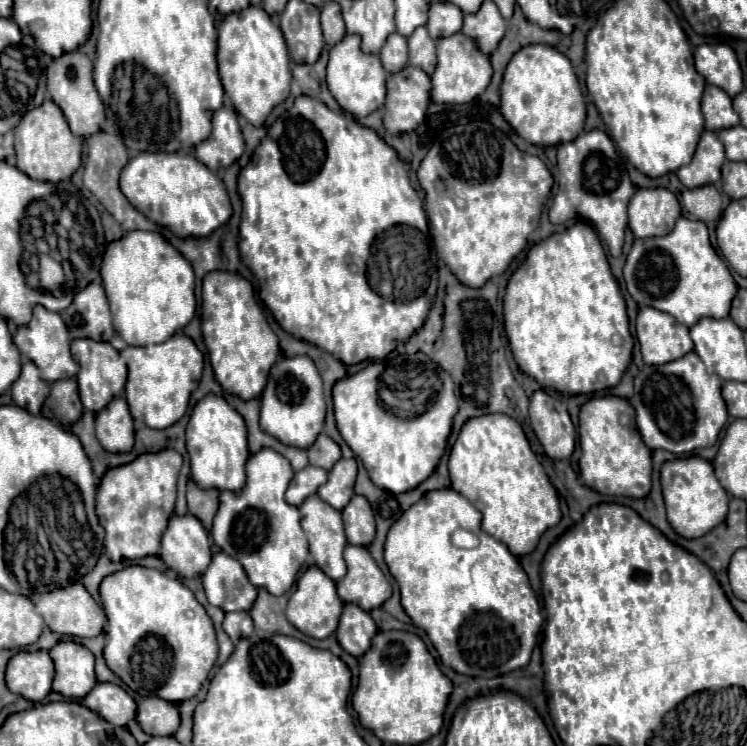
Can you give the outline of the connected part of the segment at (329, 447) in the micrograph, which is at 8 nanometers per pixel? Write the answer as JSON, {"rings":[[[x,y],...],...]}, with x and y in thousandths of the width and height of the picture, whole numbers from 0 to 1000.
{"rings":[[[434,579],[426,582],[426,590],[412,601],[412,617],[418,625],[442,630],[452,614],[455,614],[455,598],[444,587],[439,587]]]}

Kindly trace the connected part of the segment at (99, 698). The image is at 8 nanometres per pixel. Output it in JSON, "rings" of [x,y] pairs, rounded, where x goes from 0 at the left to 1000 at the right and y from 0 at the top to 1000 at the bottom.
{"rings":[[[131,914],[110,941],[153,973],[169,973],[182,960],[177,933],[150,914]]]}

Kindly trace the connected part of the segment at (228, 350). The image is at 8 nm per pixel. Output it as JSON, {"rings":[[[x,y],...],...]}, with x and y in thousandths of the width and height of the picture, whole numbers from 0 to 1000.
{"rings":[[[281,365],[273,370],[270,381],[270,456],[278,469],[278,483],[286,496],[286,509],[308,528],[321,531],[324,536],[335,536],[351,528],[359,507],[361,491],[372,483],[372,450],[359,437],[353,418],[340,397],[337,381],[313,365]]]}

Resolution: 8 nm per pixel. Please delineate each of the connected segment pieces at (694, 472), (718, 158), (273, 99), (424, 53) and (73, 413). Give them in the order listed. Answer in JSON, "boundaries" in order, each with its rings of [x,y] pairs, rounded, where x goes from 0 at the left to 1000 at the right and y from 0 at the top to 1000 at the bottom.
{"boundaries":[[[[924,611],[889,619],[884,630],[884,646],[886,646],[886,665],[892,673],[894,700],[910,718],[937,721],[972,694],[975,662],[967,654],[967,649],[961,649],[956,627],[948,617],[937,611]]],[[[942,174],[932,206],[924,220],[908,225],[908,239],[918,252],[937,252],[964,241],[964,223],[969,217],[969,196],[959,177]]],[[[348,8],[311,16],[292,38],[292,99],[303,129],[319,153],[335,166],[351,169],[364,145],[386,131],[388,121],[388,75],[372,32]]],[[[557,38],[546,51],[549,64],[549,86],[565,91],[570,99],[578,99],[584,91],[584,56],[576,51],[573,40]]],[[[102,507],[75,509],[70,515],[62,544],[72,552],[72,558],[80,563],[83,571],[99,568],[110,558],[110,539],[104,531]]]]}

